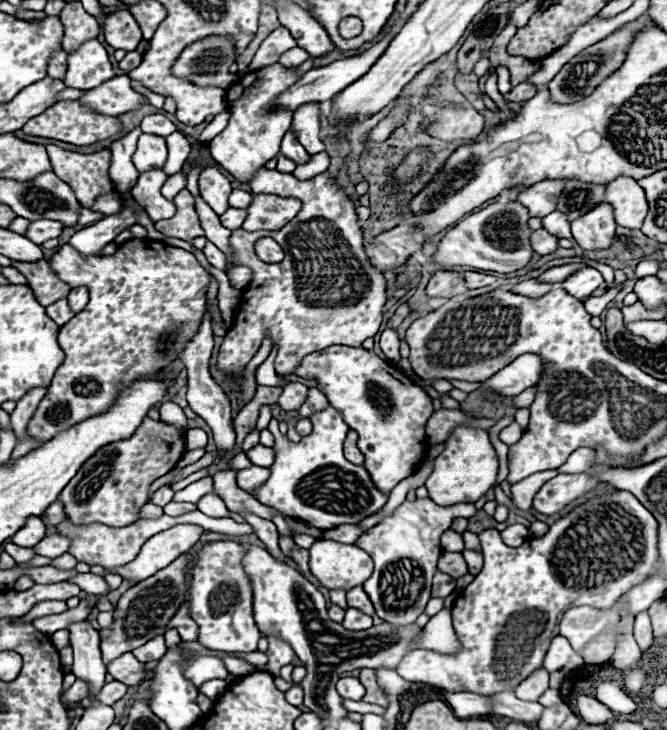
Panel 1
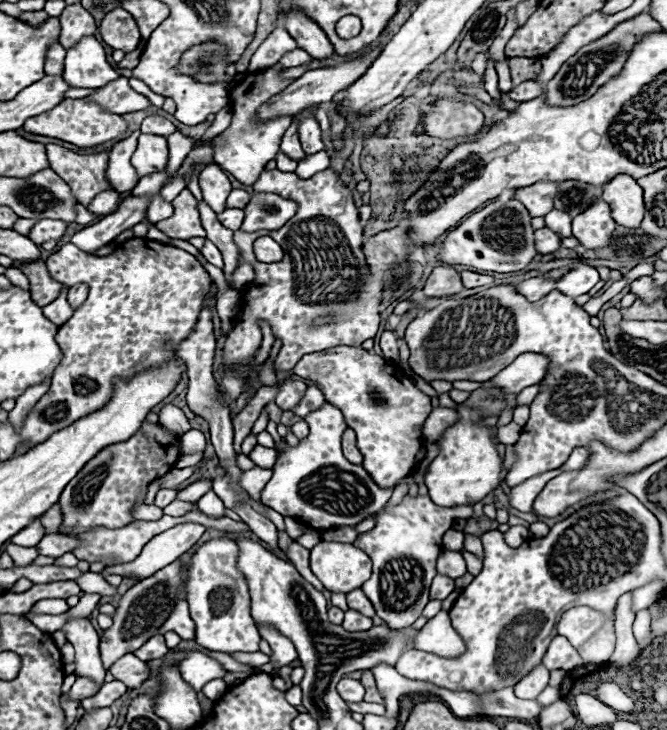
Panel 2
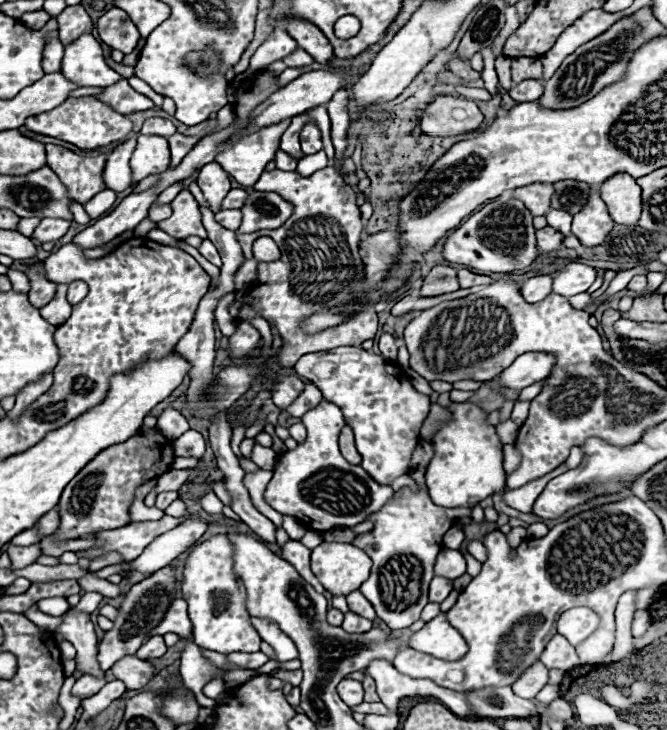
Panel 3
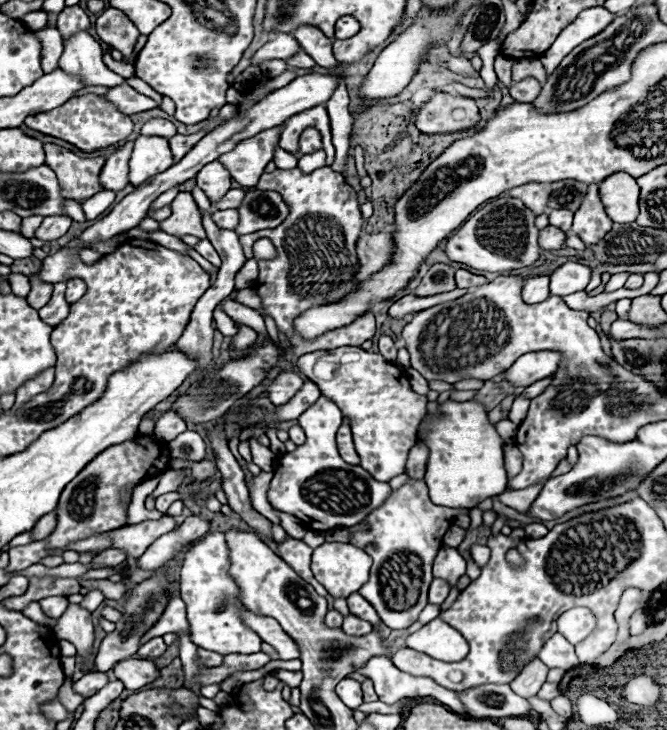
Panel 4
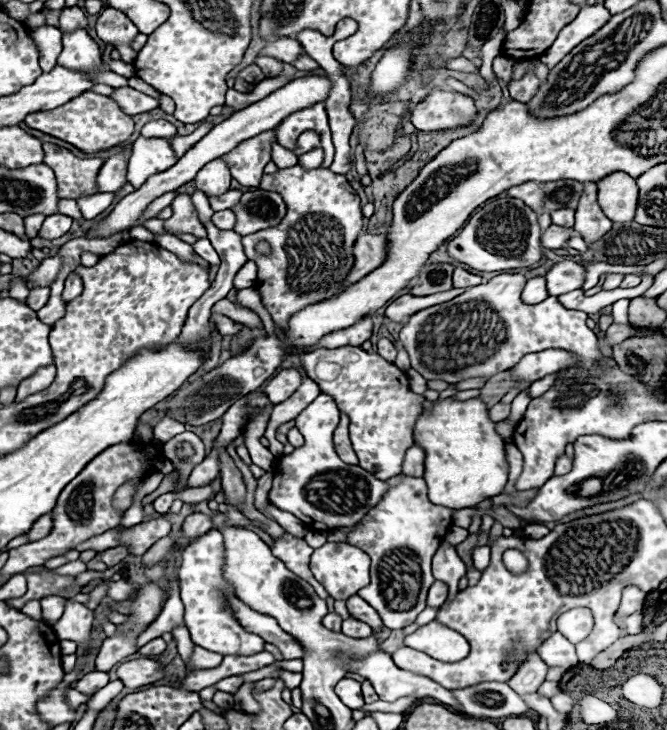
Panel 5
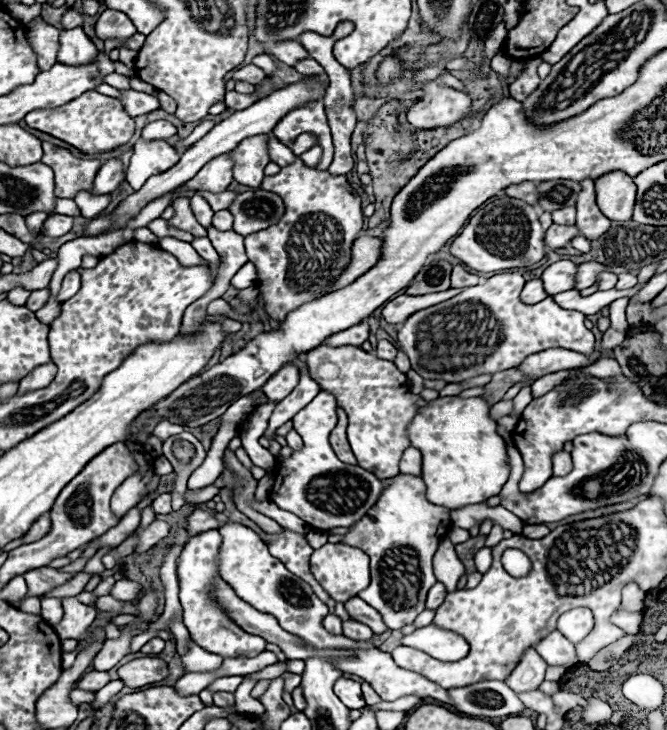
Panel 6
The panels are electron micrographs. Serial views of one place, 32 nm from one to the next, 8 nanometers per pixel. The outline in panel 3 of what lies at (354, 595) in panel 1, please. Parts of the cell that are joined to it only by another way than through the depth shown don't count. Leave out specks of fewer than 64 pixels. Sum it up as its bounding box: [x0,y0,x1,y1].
[346,590,376,622]

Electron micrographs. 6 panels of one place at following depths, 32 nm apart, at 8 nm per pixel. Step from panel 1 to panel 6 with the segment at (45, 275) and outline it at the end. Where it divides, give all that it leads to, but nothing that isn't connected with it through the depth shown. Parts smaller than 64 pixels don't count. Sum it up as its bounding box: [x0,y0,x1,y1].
[26,288,50,312]

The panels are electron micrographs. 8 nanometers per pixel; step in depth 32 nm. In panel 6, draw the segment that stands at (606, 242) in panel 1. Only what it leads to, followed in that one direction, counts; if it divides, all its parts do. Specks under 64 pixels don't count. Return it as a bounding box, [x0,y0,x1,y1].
[576,180,610,240]

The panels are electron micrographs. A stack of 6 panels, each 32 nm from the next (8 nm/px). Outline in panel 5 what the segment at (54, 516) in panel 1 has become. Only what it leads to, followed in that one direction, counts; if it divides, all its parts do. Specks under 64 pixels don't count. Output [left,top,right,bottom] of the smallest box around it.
[26,514,52,542]

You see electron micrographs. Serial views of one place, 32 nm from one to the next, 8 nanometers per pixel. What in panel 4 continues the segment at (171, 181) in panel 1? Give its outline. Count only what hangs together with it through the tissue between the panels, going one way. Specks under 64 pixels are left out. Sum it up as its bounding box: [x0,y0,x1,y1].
[146,188,180,218]

